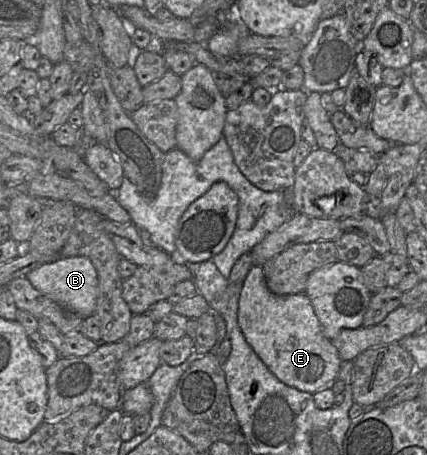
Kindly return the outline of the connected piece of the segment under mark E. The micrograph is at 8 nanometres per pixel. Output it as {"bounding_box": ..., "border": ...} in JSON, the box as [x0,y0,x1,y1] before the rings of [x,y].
{"bounding_box":[238,266,342,394],"border":[[[252,266],[243,282],[238,300],[238,325],[252,350],[284,384],[314,394],[330,389],[337,379],[342,360],[331,340],[323,335],[309,298],[305,294],[277,295],[270,292],[261,266]]]}

